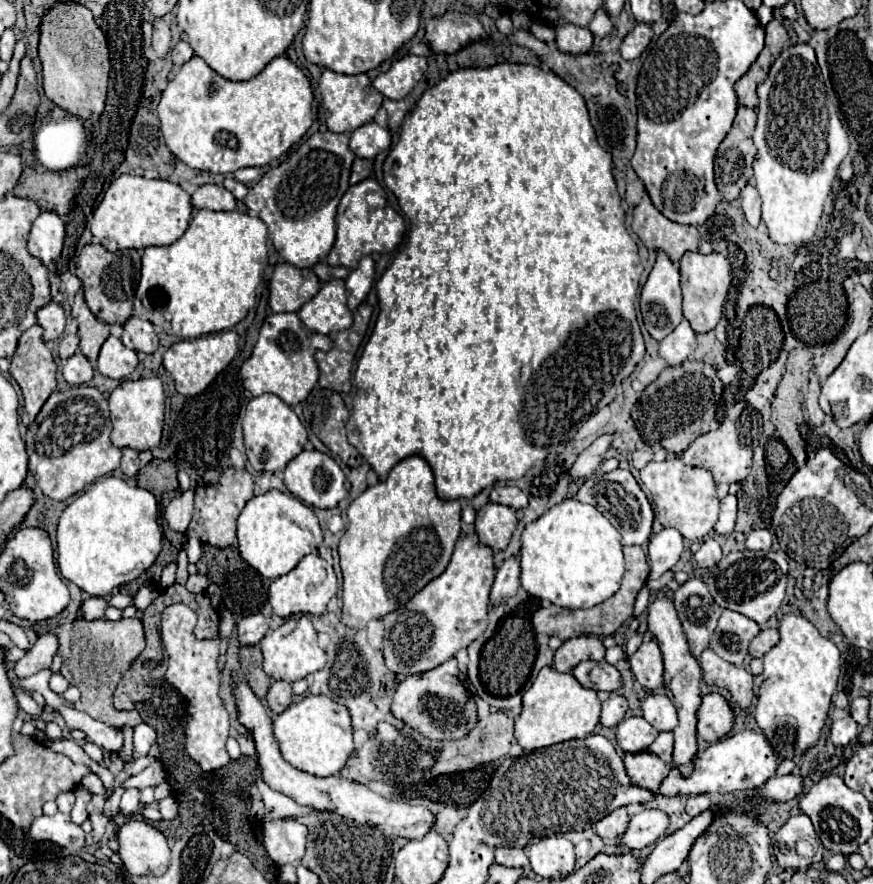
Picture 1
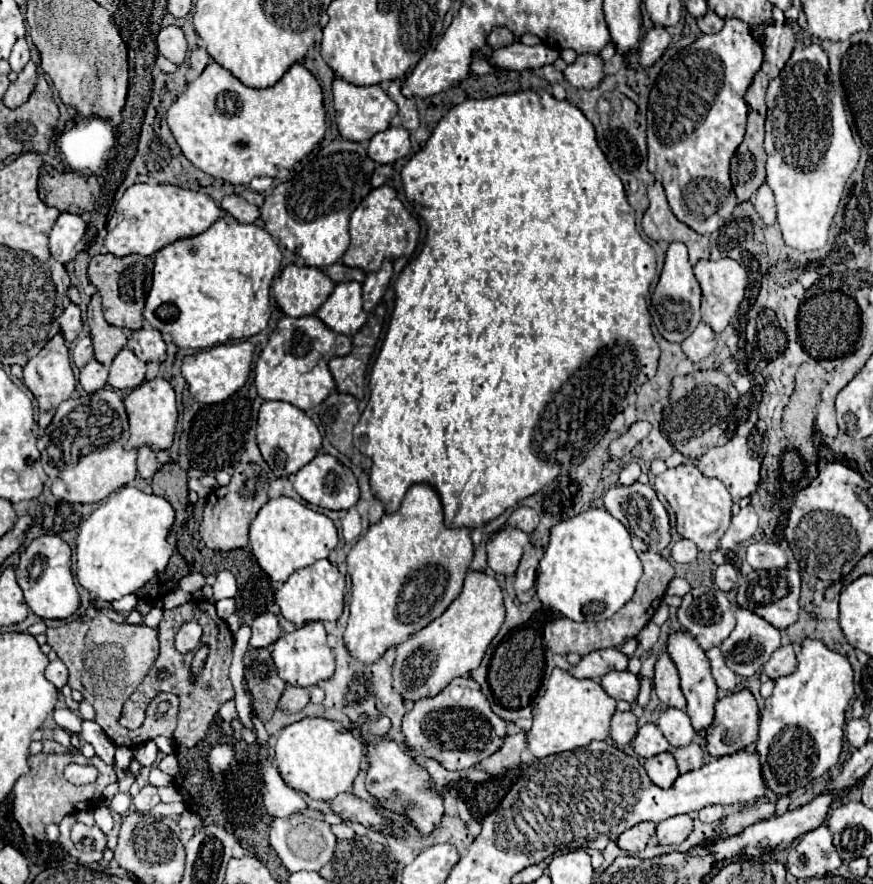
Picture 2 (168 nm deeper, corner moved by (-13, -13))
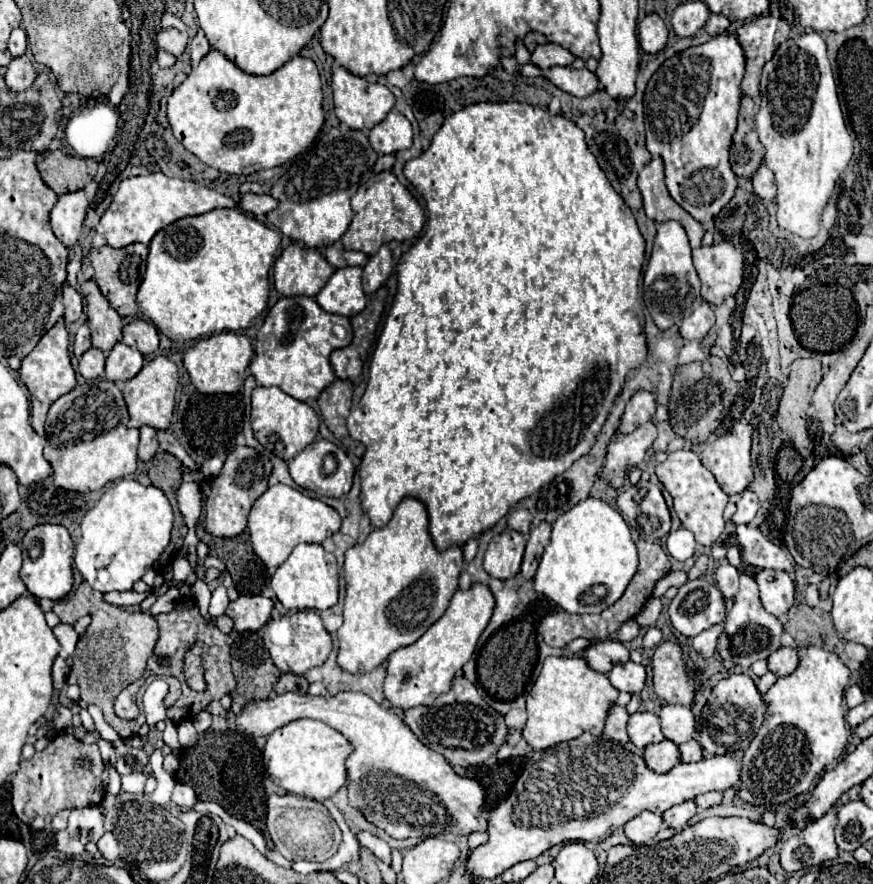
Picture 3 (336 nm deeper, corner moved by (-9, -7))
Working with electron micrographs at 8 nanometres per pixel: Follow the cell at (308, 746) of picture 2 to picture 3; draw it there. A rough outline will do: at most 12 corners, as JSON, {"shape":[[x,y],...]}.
{"shape":[[317,720],[277,728],[273,782],[325,800],[347,782],[353,744]]}

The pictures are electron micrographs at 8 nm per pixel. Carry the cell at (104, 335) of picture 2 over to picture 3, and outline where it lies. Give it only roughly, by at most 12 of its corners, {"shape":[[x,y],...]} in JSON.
{"shape":[[95,280],[79,288],[87,300],[91,344],[103,354],[121,340],[123,320]]}

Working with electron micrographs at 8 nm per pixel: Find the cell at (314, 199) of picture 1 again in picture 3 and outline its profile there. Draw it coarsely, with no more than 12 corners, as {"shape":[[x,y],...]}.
{"shape":[[343,124],[271,186],[267,222],[313,250],[351,224],[371,178],[367,132]]}

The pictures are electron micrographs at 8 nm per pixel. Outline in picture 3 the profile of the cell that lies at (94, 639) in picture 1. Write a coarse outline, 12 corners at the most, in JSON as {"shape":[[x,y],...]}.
{"shape":[[81,584],[61,624],[91,616],[67,682],[121,736],[139,730],[113,702],[157,642],[149,612],[125,612]]}

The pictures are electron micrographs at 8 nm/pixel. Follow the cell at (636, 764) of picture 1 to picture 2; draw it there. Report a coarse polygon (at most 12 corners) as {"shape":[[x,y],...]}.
{"shape":[[671,752],[647,758],[645,770],[661,788],[679,776]]}

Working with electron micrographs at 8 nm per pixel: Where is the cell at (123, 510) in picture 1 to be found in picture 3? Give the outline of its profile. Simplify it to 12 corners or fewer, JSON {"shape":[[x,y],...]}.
{"shape":[[123,478],[83,516],[75,566],[125,592],[169,544],[173,510]]}

